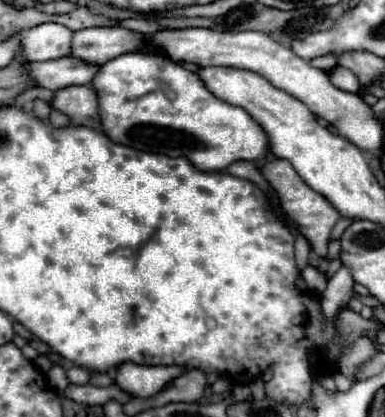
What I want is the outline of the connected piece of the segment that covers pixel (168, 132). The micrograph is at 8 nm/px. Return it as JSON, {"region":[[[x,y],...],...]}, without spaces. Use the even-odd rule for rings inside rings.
{"region":[[[121,54],[99,66],[91,88],[99,96],[101,130],[123,146],[183,156],[199,170],[225,170],[237,160],[253,162],[267,150],[265,132],[243,108],[219,100],[195,72],[159,54]]]}

